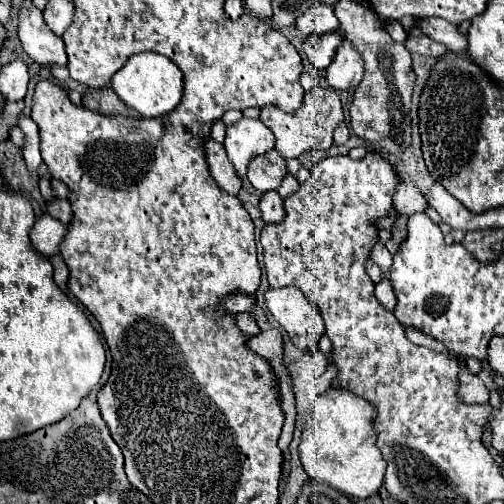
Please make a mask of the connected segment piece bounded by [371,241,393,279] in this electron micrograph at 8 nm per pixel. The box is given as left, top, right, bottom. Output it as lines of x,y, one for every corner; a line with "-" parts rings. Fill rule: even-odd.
381,241
377,243
377,247
373,247
373,255
371,255
371,259
377,261
377,265
381,267
383,275
385,275
385,279
387,279
389,269
391,269
391,265
393,265
393,257
391,257
391,253
387,251
387,247
385,247

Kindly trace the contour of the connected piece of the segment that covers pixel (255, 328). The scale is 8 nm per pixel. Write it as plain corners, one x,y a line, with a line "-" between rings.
237,313
237,325
249,337
261,333
261,329
259,329
259,325
257,325
257,321
255,321
255,317
251,313

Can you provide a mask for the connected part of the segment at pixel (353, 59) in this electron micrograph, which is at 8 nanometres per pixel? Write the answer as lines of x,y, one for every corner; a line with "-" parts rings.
343,33
341,37
343,41
335,51
331,65
327,67
327,83
337,91
355,91
363,79
365,61

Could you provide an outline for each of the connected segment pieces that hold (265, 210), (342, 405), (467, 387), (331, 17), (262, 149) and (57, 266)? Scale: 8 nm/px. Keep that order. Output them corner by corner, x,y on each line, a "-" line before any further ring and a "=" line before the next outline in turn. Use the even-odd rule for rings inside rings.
277,191
263,193
259,207
261,207
261,213
263,213
263,221
281,221
283,215
285,215
283,199
279,197
=
331,387
315,399
311,415
305,425
305,435
301,441
301,461
307,473
327,485
351,495
355,499
365,499
377,495
383,485
385,459
377,449
377,433
373,429
373,419
377,411
365,399
=
459,363
459,383
461,385
459,385
457,395
463,403
487,403
489,401
489,391
483,385
483,381
475,373
469,375
469,369
461,363
=
315,3
313,7
309,7
295,25
305,37
307,35
325,35
329,31
337,31
339,29
339,21
333,13
333,7
327,3
=
243,117
235,125
227,127
227,137
225,137
223,145
227,149
227,157
231,159
239,177
243,179
249,159
273,149
275,135
269,127
265,127
261,123
261,119
=
59,254
49,257
49,261
53,263
53,269
55,269
55,273
53,273
53,279
55,279
55,283
59,285
59,289
61,289
61,291
65,291
65,293
67,293
67,279
69,279
69,269
65,267
65,263
63,263
63,259
59,257

